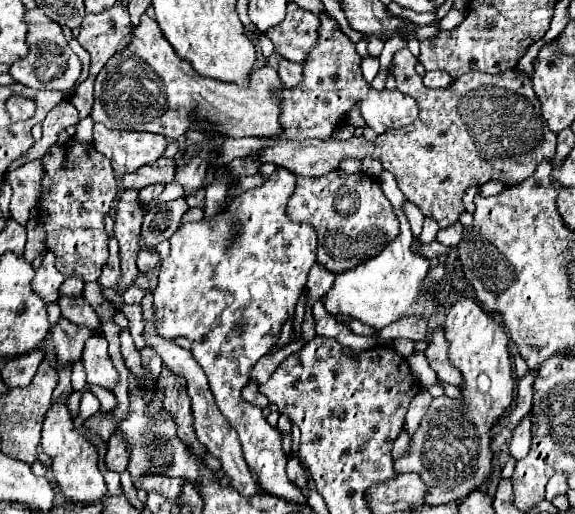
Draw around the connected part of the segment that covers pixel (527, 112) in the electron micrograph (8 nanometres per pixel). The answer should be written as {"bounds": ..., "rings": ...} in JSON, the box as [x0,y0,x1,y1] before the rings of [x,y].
{"bounds":[250,49,556,227],"rings":[[[402,49],[394,55],[394,79],[396,88],[403,94],[416,98],[419,105],[418,119],[402,129],[392,129],[376,137],[374,143],[368,143],[364,137],[350,137],[348,141],[328,139],[328,141],[270,141],[264,149],[250,155],[252,159],[260,163],[274,163],[276,167],[284,167],[294,171],[296,175],[304,177],[320,177],[334,169],[338,169],[342,159],[364,159],[364,157],[378,157],[386,171],[396,175],[400,191],[412,201],[424,217],[434,219],[440,227],[454,225],[464,211],[462,195],[470,185],[488,183],[492,179],[508,183],[508,187],[518,185],[526,181],[530,175],[534,175],[538,163],[542,159],[552,161],[556,153],[556,135],[546,127],[546,121],[542,119],[538,99],[532,89],[532,79],[528,75],[516,75],[516,71],[506,71],[498,75],[488,75],[482,71],[470,71],[462,77],[458,77],[448,89],[428,89],[422,85],[422,77],[414,71],[416,57]]]}

